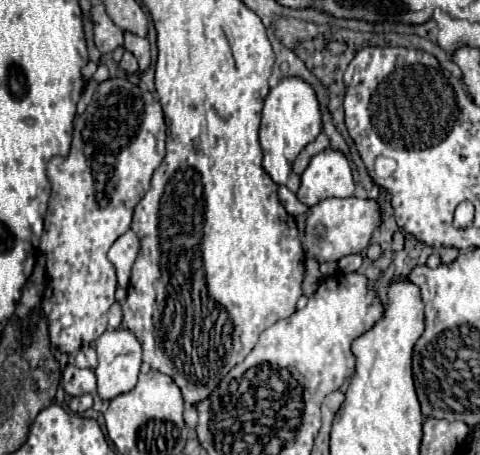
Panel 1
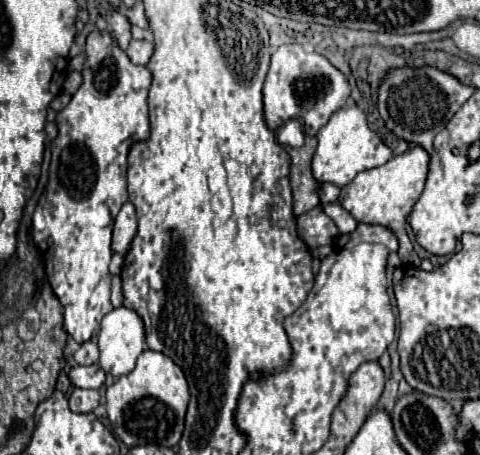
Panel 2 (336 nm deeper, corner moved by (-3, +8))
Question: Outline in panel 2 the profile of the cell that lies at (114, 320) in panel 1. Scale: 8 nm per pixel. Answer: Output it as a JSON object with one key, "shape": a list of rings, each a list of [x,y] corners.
{"shape":[[[119,275],[112,277],[110,301],[114,308],[123,305],[122,281]]]}

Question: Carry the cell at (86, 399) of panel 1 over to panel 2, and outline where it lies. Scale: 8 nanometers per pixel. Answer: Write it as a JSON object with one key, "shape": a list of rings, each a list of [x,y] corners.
{"shape":[[[74,388],[74,392],[70,394],[70,410],[72,412],[92,412],[98,406],[98,400],[100,400],[98,390]]]}

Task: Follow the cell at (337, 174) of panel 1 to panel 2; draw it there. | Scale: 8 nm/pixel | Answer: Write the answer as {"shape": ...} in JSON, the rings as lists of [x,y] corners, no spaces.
{"shape":[[[354,102],[336,110],[328,120],[328,124],[320,128],[316,138],[318,138],[318,148],[312,160],[312,174],[318,182],[332,182],[340,188],[350,184],[356,178],[356,174],[368,168],[382,166],[392,158],[392,148],[386,146],[378,138],[378,134],[368,126],[364,110]]]}

